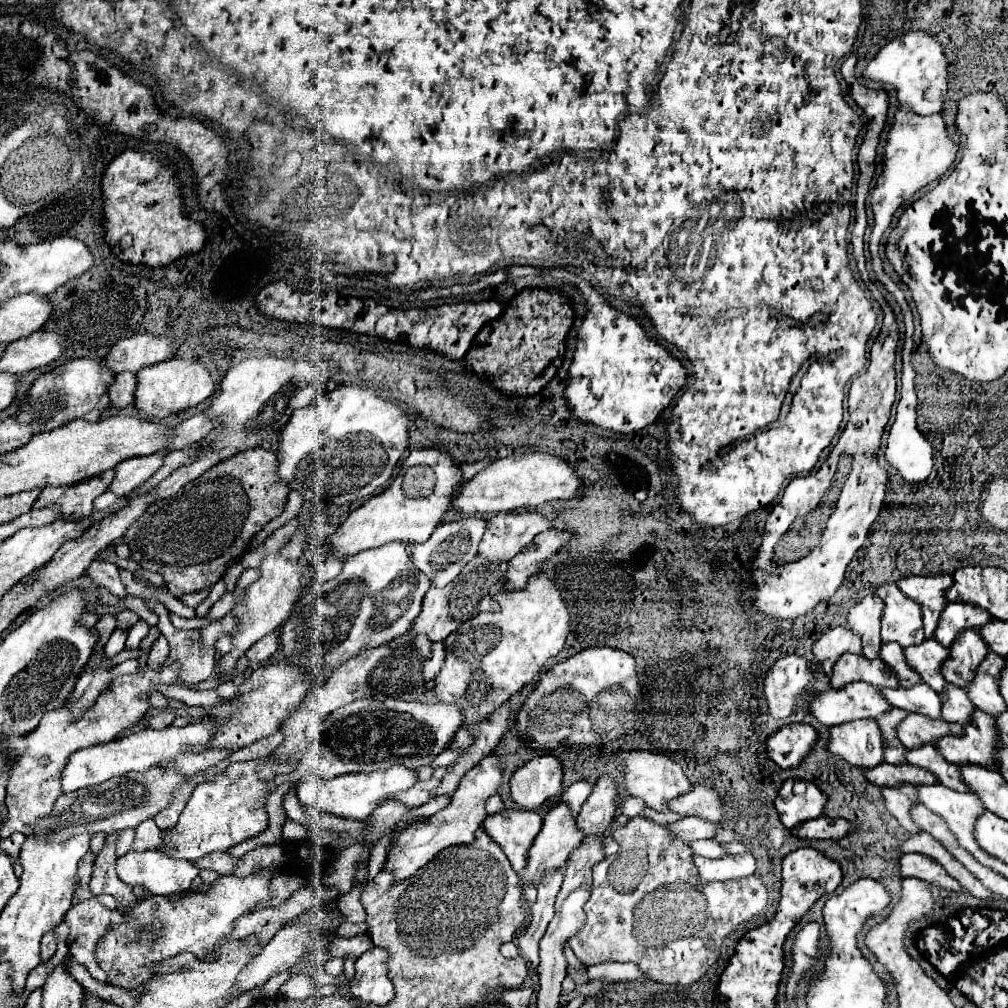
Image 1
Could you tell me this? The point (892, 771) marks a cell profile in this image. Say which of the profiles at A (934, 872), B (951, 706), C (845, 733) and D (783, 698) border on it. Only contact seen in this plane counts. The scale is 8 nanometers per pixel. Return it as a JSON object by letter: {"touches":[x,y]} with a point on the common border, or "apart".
{"A":"apart","B":"apart","C":{"touches":[874,766]},"D":"apart"}

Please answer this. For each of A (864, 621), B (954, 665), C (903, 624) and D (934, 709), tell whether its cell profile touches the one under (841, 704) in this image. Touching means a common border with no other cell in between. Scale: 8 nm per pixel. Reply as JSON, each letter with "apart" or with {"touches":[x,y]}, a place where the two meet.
{"A":"apart","B":"apart","C":"apart","D":{"touches":[887,698]}}

